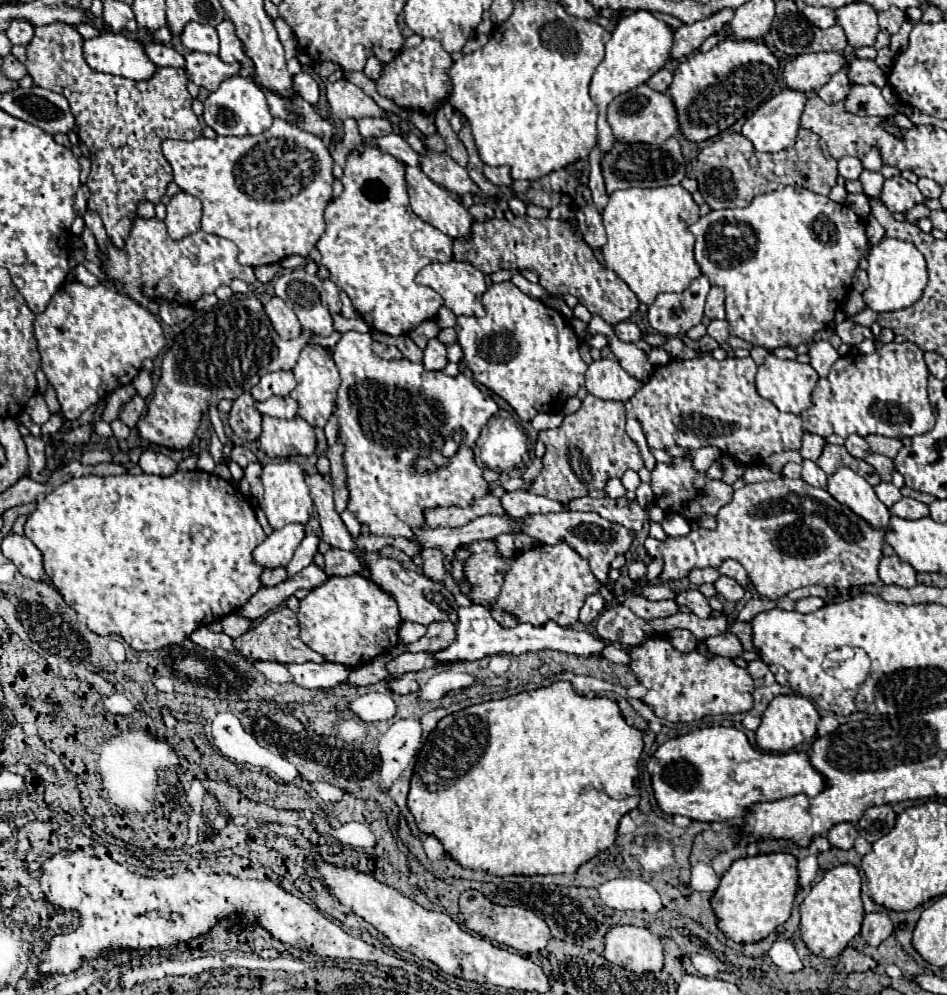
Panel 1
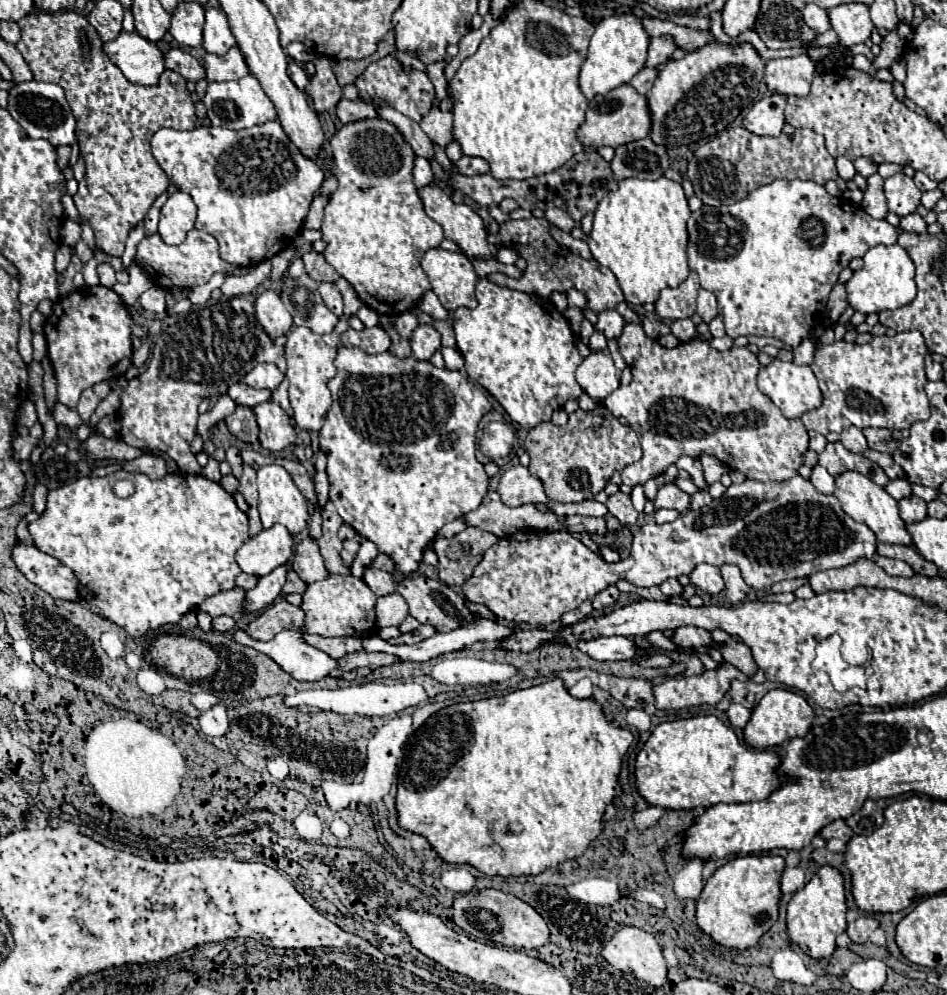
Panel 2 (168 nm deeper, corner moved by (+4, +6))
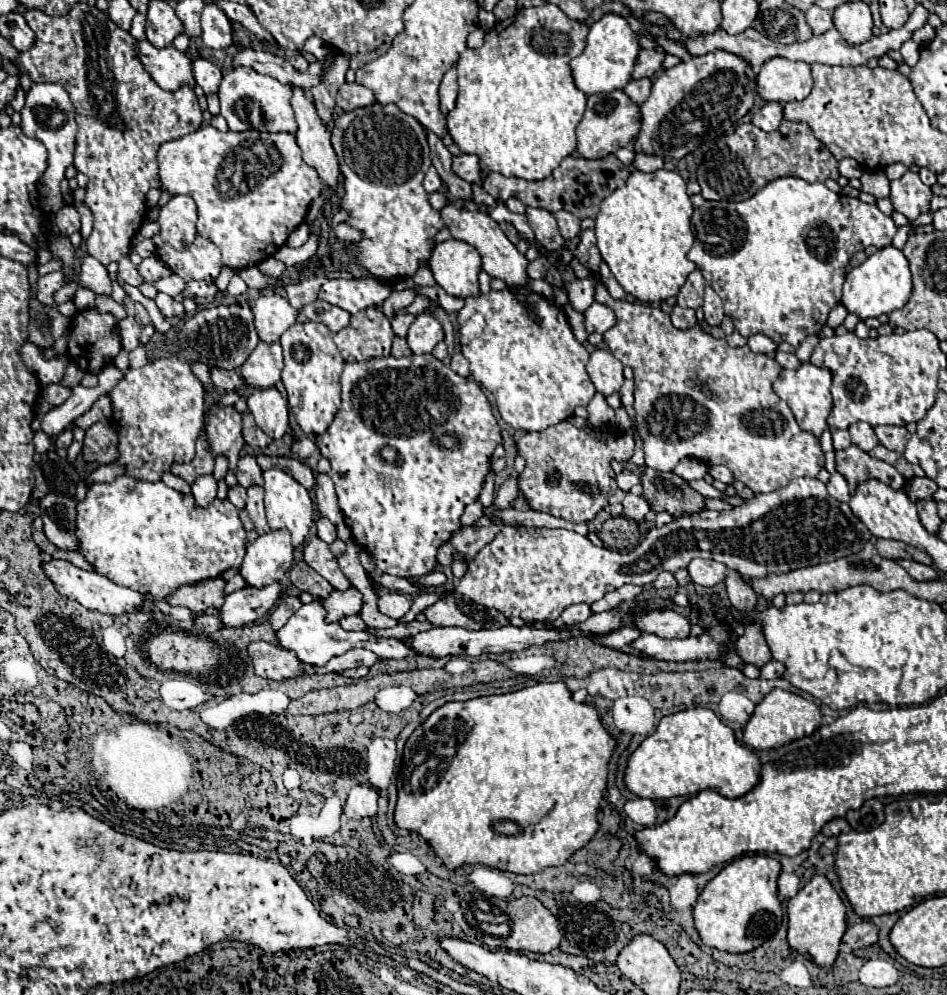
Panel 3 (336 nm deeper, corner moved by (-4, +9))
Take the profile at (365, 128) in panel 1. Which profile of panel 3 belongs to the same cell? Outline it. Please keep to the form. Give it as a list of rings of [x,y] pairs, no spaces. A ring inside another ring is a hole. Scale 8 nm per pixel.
[[[345,82],[337,92],[337,106],[343,112],[351,112],[361,106],[375,104],[375,96],[367,86],[361,86],[357,82]]]

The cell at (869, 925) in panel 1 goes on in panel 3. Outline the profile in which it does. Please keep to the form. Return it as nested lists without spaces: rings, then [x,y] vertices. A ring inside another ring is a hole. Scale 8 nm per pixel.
[[[863,920],[859,924],[853,924],[847,928],[845,936],[843,936],[843,942],[849,944],[853,950],[857,948],[867,948],[867,946],[873,946],[877,942],[877,926],[869,920]]]

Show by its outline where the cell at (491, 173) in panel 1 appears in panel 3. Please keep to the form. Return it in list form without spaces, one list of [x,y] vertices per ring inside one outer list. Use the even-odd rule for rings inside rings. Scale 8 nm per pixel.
[[[461,154],[461,156],[453,156],[453,166],[451,170],[471,182],[471,184],[479,184],[481,182],[481,166],[479,166],[479,158],[475,156],[469,156],[469,154]]]

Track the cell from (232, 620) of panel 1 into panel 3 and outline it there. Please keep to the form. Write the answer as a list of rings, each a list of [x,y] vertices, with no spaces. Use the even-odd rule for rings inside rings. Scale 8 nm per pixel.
[[[199,614],[199,616],[195,616],[193,624],[203,634],[211,634],[211,632],[221,628],[219,626],[219,614]]]

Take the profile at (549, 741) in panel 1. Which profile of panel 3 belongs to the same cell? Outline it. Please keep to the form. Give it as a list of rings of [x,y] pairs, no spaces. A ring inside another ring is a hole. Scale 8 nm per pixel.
[[[541,682],[531,688],[523,688],[501,696],[483,696],[467,702],[449,702],[437,708],[405,742],[403,762],[397,774],[397,804],[395,804],[395,826],[417,832],[427,840],[431,850],[443,860],[443,866],[457,870],[465,864],[483,864],[497,870],[507,870],[515,874],[537,874],[547,866],[559,866],[567,858],[583,848],[599,828],[597,810],[607,788],[607,764],[615,750],[615,740],[603,728],[597,710],[587,704],[577,704],[571,698],[565,682]]]

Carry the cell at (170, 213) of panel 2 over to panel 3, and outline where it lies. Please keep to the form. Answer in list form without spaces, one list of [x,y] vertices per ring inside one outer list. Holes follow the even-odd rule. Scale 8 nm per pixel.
[[[173,196],[159,212],[159,226],[163,242],[171,244],[175,250],[185,250],[193,244],[197,230],[197,210],[193,198]]]

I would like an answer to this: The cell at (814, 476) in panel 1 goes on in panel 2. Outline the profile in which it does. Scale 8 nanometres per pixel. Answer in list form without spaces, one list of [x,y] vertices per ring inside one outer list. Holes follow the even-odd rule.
[[[815,465],[811,469],[811,477],[809,481],[813,483],[815,489],[819,489],[821,493],[833,493],[835,485],[833,485],[833,477],[827,473],[827,469],[823,469],[821,465]]]

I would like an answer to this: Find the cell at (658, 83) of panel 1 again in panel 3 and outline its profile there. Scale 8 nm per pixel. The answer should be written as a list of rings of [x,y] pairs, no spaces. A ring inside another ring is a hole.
[[[641,78],[641,80],[631,80],[625,88],[623,88],[623,92],[639,106],[639,104],[643,104],[645,100],[647,100],[647,96],[649,96],[649,90],[651,90],[651,80],[649,78]]]

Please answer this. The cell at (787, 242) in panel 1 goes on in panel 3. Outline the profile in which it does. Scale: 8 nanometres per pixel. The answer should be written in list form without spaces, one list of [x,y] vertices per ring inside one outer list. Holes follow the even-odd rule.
[[[777,178],[743,202],[707,200],[701,208],[695,208],[691,222],[695,226],[695,244],[687,258],[693,258],[705,284],[721,296],[725,316],[733,320],[735,330],[745,338],[765,334],[773,342],[789,342],[791,346],[799,346],[809,334],[827,324],[831,308],[841,302],[841,286],[851,256],[867,246],[889,246],[897,232],[895,222],[875,204],[835,194],[821,182],[809,184],[801,178]]]

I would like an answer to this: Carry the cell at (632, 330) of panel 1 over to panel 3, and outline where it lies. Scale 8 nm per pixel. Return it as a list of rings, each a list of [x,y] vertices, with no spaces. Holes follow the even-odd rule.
[[[593,302],[585,312],[583,312],[583,318],[585,318],[585,328],[587,332],[591,332],[591,328],[599,334],[607,332],[611,326],[615,326],[615,314],[609,306],[603,306],[599,302]]]

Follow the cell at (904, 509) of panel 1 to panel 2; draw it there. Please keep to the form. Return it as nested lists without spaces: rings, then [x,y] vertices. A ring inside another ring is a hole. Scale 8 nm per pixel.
[[[909,495],[909,497],[899,499],[897,505],[899,505],[901,519],[905,523],[917,523],[917,521],[921,521],[921,519],[927,517],[927,503],[921,497]]]

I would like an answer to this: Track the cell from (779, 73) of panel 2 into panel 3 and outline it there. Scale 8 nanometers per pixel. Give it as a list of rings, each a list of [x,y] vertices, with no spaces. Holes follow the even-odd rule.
[[[771,58],[761,66],[755,84],[757,94],[767,102],[803,100],[811,92],[811,66],[807,62]]]

